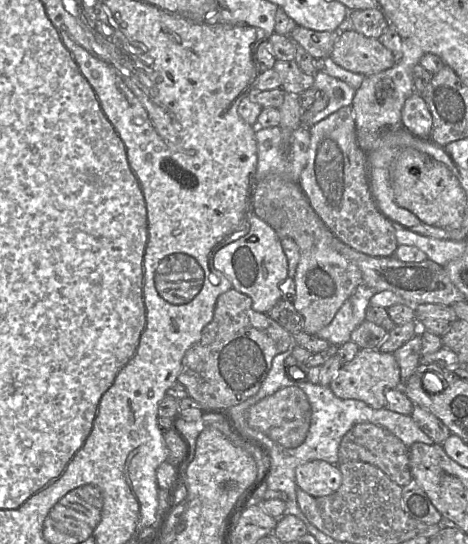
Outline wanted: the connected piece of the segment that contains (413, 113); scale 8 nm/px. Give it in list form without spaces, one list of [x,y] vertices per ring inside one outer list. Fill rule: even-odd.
[[[415,91],[404,103],[401,126],[419,138],[430,139],[432,125],[432,114],[428,105]]]

